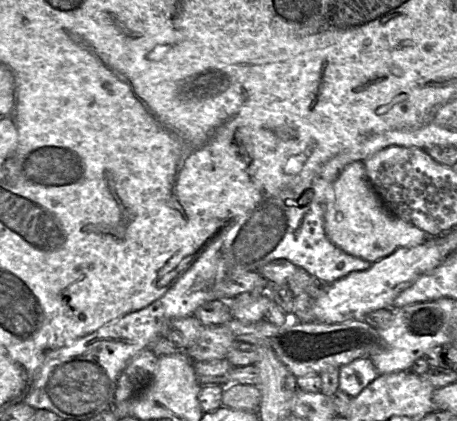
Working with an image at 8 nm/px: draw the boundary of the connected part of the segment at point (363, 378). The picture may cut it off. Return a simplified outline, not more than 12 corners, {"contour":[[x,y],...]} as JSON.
{"contour":[[370,358],[339,368],[338,389],[352,398],[380,375]]}

